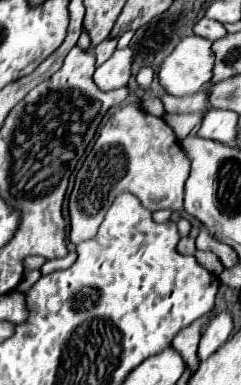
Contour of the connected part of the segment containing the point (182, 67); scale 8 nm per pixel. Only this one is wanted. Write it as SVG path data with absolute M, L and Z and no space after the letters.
M187 36L163 62L159 80L171 96L197 94L213 78L215 56L211 42L201 36Z

